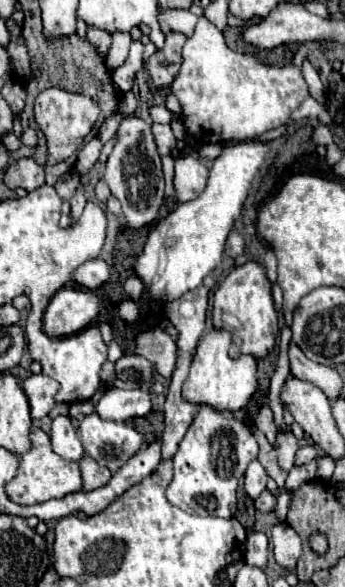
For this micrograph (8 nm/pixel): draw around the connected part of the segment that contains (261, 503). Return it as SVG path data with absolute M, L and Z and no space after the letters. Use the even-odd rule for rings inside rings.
M265 489L257 499L255 499L255 507L257 507L257 511L263 511L263 513L267 513L267 511L273 511L273 507L275 507L275 497Z

